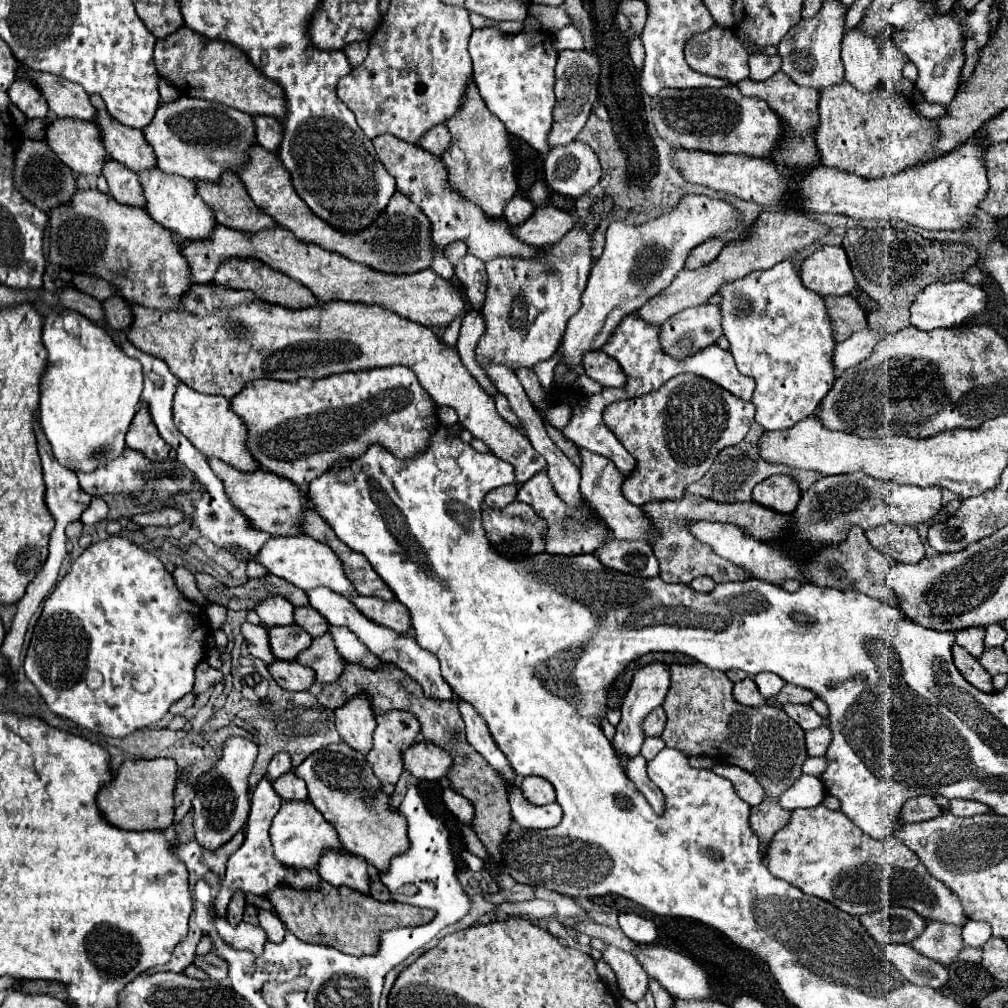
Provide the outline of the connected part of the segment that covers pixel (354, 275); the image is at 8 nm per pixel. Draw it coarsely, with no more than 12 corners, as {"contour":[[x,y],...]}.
{"contour":[[280,224],[184,242],[190,280],[256,258],[320,302],[378,304],[428,328],[468,312],[430,268],[374,272]]}

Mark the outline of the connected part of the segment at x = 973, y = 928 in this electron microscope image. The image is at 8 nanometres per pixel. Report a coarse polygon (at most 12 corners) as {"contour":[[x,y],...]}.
{"contour":[[968,920],[962,928],[966,946],[982,947],[991,937],[990,924]]}

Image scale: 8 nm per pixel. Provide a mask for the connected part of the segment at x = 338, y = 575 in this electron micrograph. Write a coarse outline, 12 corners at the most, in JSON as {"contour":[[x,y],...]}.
{"contour":[[274,536],[256,562],[302,590],[356,594],[330,546]]}

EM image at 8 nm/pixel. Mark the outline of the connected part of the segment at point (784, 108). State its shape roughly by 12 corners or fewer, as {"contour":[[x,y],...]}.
{"contour":[[784,72],[766,82],[742,80],[786,122],[786,140],[772,160],[818,164],[814,130],[818,98]]}

